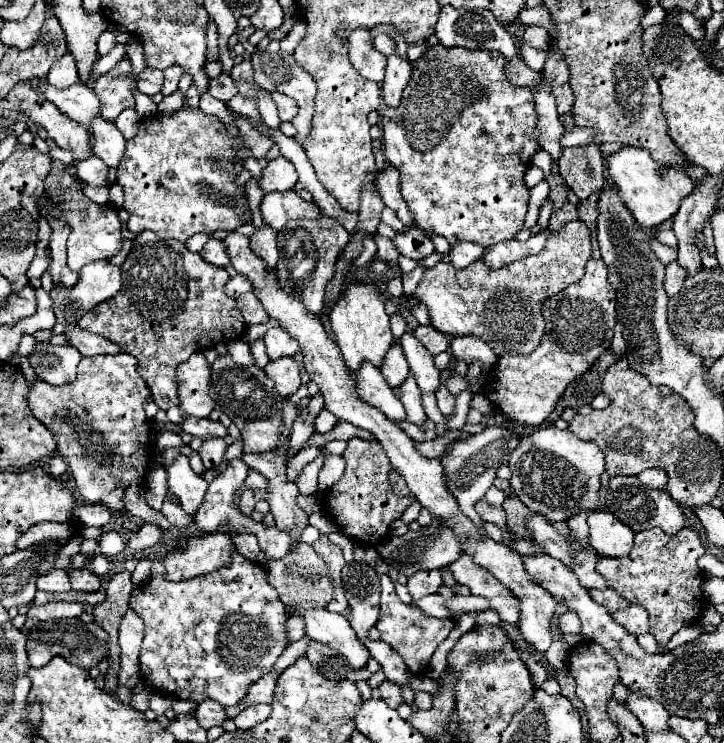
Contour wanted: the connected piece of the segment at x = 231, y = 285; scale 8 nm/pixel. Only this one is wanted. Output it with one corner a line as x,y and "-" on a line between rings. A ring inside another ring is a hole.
235,275
227,285
225,285
225,295
229,297
239,297
241,293
251,291
251,281
245,275

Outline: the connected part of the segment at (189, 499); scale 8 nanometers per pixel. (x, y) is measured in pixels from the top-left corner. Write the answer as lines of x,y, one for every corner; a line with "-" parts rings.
179,455
171,465
165,465
165,471
167,471
167,491
181,499
183,511
197,513
209,483
191,469
189,459
185,455

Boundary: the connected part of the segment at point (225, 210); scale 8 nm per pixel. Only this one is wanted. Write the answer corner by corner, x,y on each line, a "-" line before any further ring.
183,107
171,115
153,115
139,123
139,131
127,141
127,157
117,169
117,185
125,193
123,209
131,215
127,229
153,231
163,239
185,243
195,233
217,229
233,231
243,225
239,215
251,215
245,189
235,185
235,139
217,129
213,115

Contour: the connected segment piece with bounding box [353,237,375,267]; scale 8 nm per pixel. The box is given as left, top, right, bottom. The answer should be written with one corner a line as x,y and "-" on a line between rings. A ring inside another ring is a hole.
367,237
367,239
365,239
365,245
363,245
363,251
361,251
361,255
353,261
353,265
363,267
363,265
367,265
369,261
373,261
373,257
375,257
375,251
373,251
373,237

